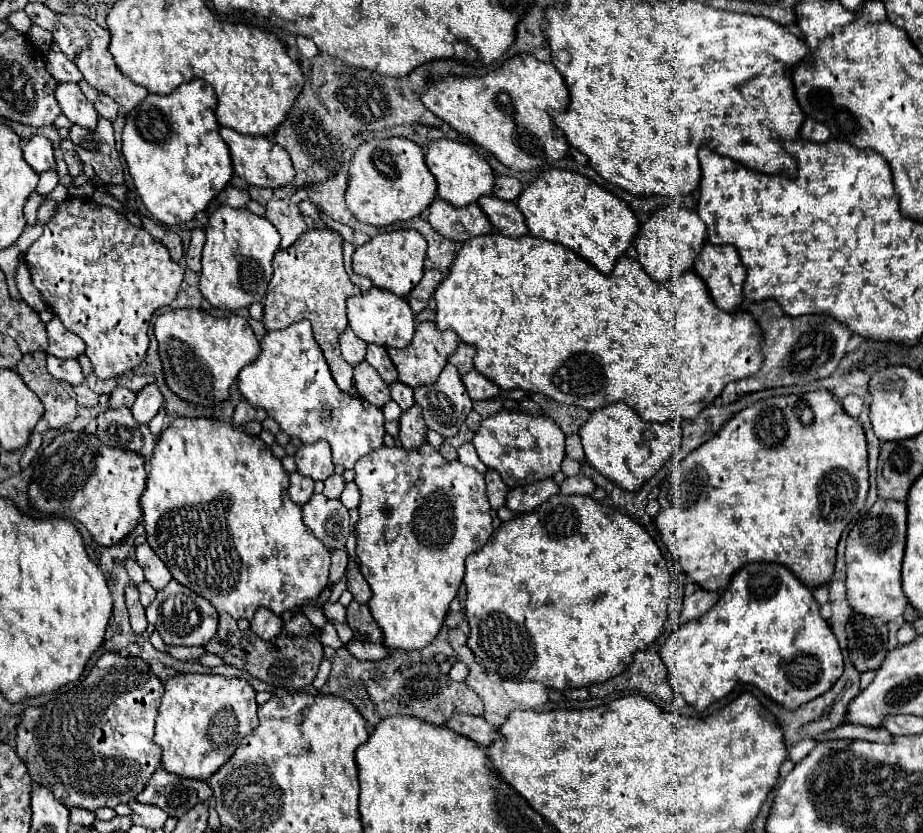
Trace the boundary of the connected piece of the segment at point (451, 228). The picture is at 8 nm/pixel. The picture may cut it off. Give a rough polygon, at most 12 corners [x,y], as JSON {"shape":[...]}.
{"shape":[[436,199],[428,223],[450,241],[492,233],[482,209]]}

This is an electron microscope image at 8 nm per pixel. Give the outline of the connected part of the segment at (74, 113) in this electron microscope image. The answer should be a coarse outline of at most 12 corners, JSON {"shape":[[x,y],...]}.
{"shape":[[60,83],[62,113],[80,127],[96,129],[94,105],[76,83]]}

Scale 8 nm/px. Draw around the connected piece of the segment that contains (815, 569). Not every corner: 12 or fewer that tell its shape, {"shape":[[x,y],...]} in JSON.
{"shape":[[830,391],[736,413],[662,483],[663,544],[832,579],[868,451]]}

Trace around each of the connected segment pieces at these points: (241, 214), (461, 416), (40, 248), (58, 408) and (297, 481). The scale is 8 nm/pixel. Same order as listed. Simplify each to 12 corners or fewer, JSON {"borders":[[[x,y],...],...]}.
{"borders":[[[218,207],[206,229],[202,295],[226,311],[262,303],[280,233]],[[450,363],[436,383],[414,397],[428,429],[458,435],[472,411],[458,369]],[[66,199],[26,253],[100,379],[142,363],[184,279],[112,207]],[[46,353],[22,357],[22,381],[44,403],[44,419],[66,429],[76,417],[70,383],[46,369]],[[292,473],[288,493],[304,505],[314,495],[314,481]]]}

